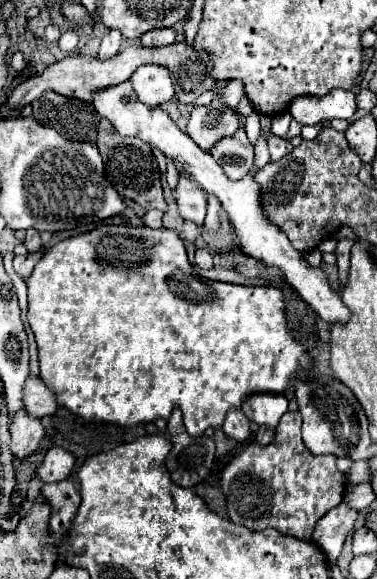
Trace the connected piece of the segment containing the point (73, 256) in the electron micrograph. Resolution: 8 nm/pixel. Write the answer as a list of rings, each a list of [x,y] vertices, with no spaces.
[[[102,226],[94,232],[66,238],[54,244],[50,250],[46,250],[46,254],[38,260],[30,278],[26,280],[26,286],[28,286],[28,324],[38,344],[40,378],[48,388],[56,392],[56,398],[62,406],[82,416],[84,420],[134,426],[142,422],[152,422],[156,418],[168,418],[172,408],[178,406],[182,410],[184,422],[188,424],[188,434],[200,436],[208,428],[220,428],[226,418],[226,412],[230,408],[240,408],[246,396],[254,392],[282,394],[288,388],[288,384],[296,378],[296,372],[310,368],[310,358],[304,346],[296,342],[288,330],[282,290],[272,286],[238,286],[200,278],[186,258],[184,240],[174,230],[166,228],[152,230],[148,226],[142,226],[138,230],[126,226]]]

